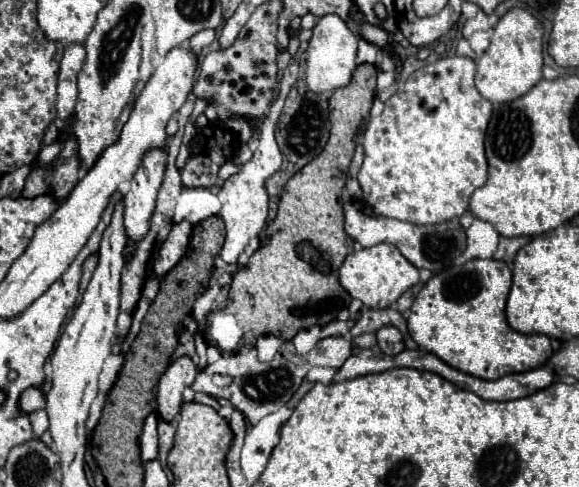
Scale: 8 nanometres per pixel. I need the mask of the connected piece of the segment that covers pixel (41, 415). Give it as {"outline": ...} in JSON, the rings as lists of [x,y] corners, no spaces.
{"outline":[[[35,410],[31,416],[31,424],[33,424],[33,434],[35,434],[35,440],[39,440],[43,436],[43,432],[49,428],[49,418],[47,418],[47,412],[45,410]]]}

